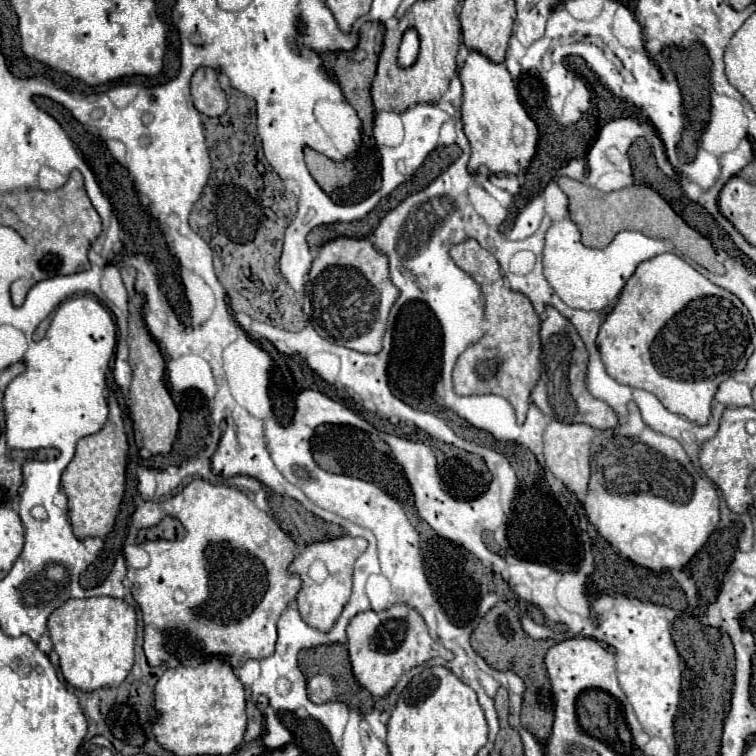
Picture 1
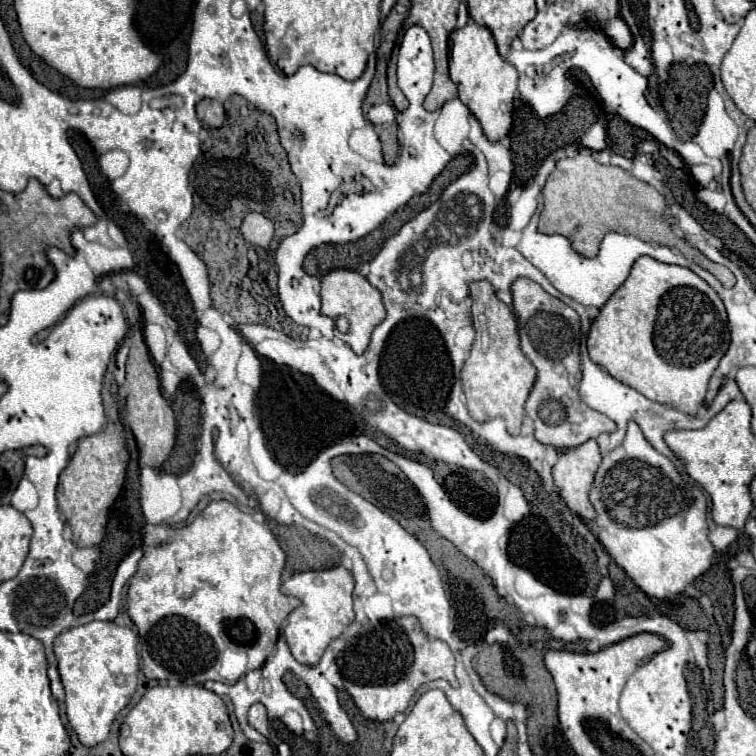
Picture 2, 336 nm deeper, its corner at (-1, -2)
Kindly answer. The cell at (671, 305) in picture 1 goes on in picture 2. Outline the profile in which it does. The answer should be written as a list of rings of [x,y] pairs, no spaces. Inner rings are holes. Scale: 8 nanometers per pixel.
[[[639,257],[627,281],[611,295],[595,317],[587,349],[597,365],[607,369],[617,381],[643,393],[647,399],[675,407],[687,415],[697,415],[707,393],[707,383],[721,357],[727,353],[729,341],[731,331],[725,305],[707,281],[687,267],[661,263],[653,257]]]

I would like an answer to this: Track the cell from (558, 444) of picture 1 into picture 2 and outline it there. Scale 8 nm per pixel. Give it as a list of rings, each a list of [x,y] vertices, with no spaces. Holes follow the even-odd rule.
[[[595,439],[579,447],[563,449],[553,467],[553,479],[567,507],[583,521],[595,519],[595,509],[589,503],[589,489],[593,475],[601,463],[601,451]]]

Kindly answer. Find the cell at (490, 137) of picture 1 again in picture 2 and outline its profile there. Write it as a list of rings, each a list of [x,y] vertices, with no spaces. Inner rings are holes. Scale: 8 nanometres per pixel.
[[[469,21],[463,29],[451,33],[451,81],[459,89],[459,99],[469,107],[483,127],[489,141],[501,141],[513,127],[513,99],[517,91],[517,71],[511,63],[499,57],[495,39],[487,27]]]

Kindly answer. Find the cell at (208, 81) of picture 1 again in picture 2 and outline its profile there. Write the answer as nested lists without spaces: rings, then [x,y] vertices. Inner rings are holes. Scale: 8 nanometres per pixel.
[[[203,99],[197,103],[197,117],[209,127],[221,127],[225,121],[223,103],[215,99]]]

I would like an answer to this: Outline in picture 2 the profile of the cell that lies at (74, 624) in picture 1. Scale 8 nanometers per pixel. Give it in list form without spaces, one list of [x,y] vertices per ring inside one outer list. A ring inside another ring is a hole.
[[[91,621],[61,633],[55,639],[55,657],[65,687],[67,719],[79,741],[89,747],[105,741],[115,715],[129,703],[137,687],[137,635],[113,621]]]

